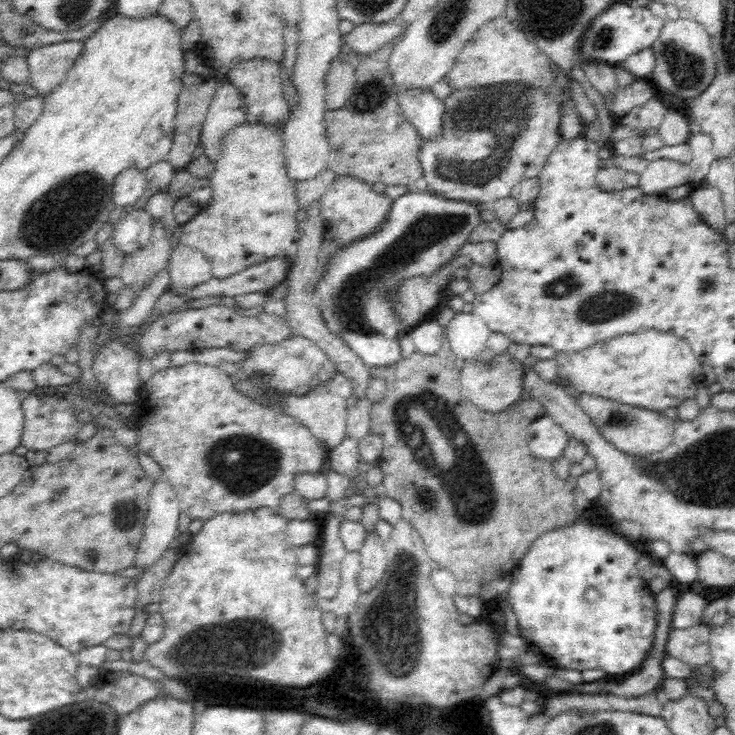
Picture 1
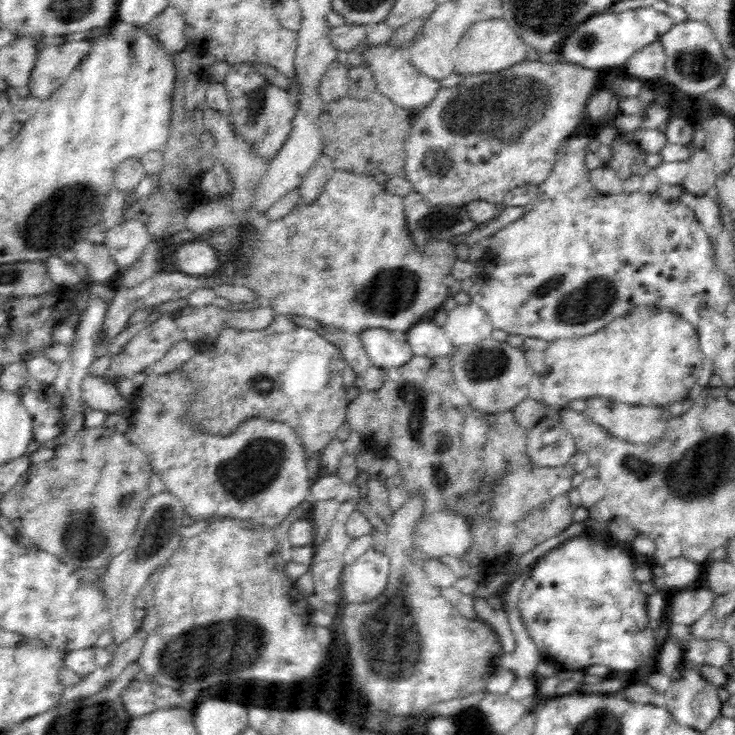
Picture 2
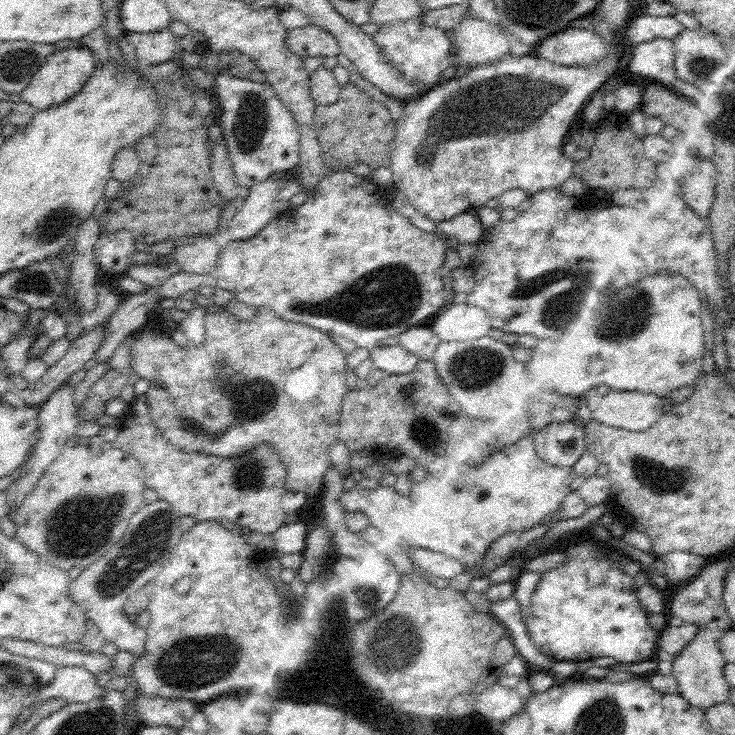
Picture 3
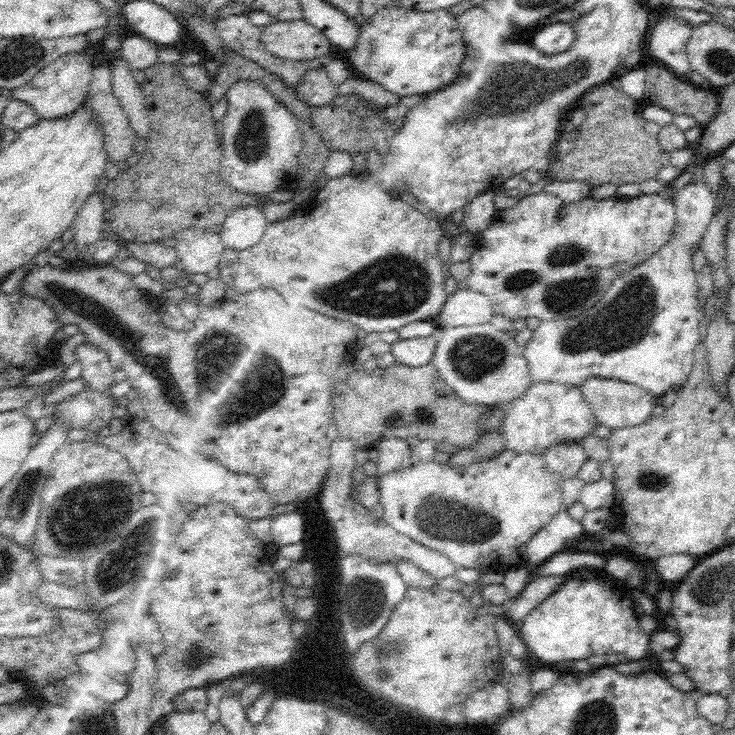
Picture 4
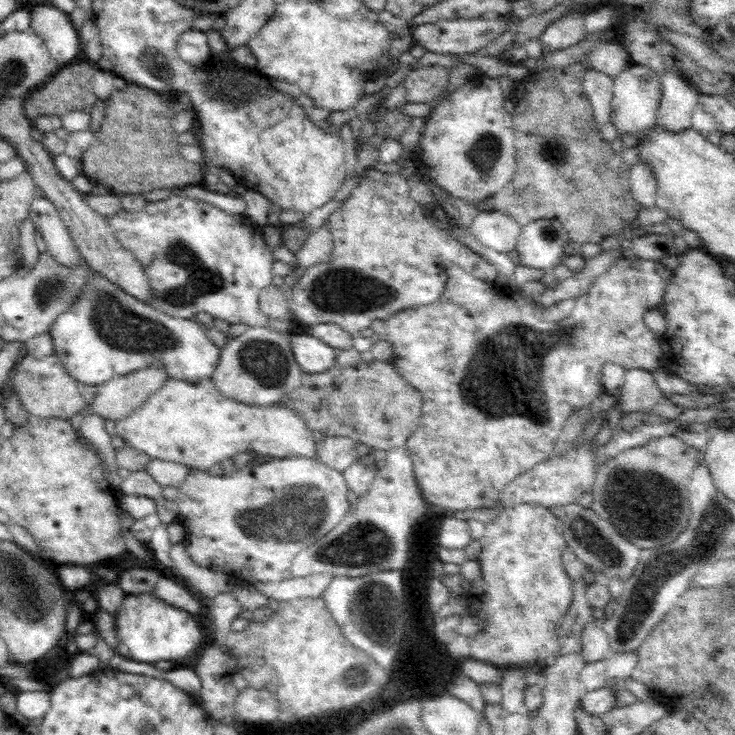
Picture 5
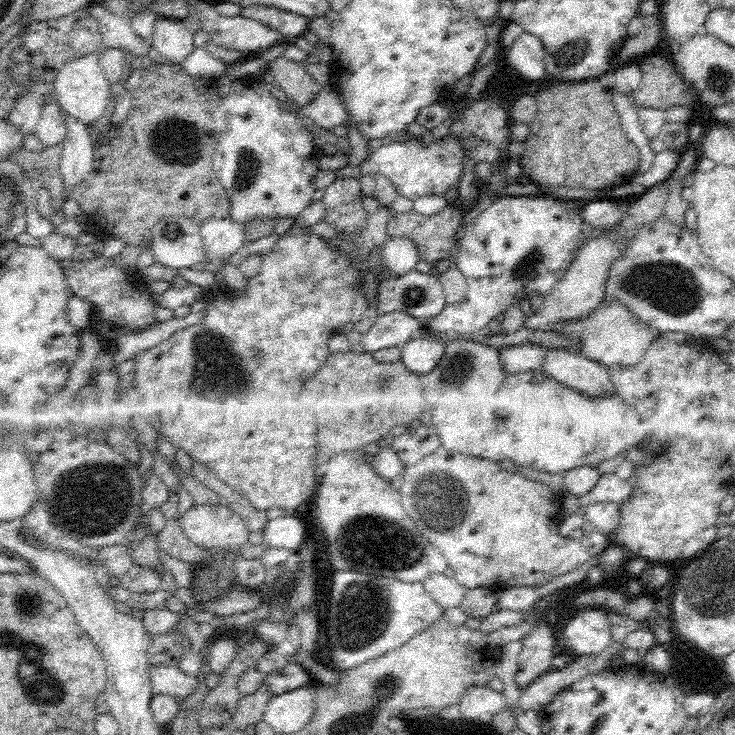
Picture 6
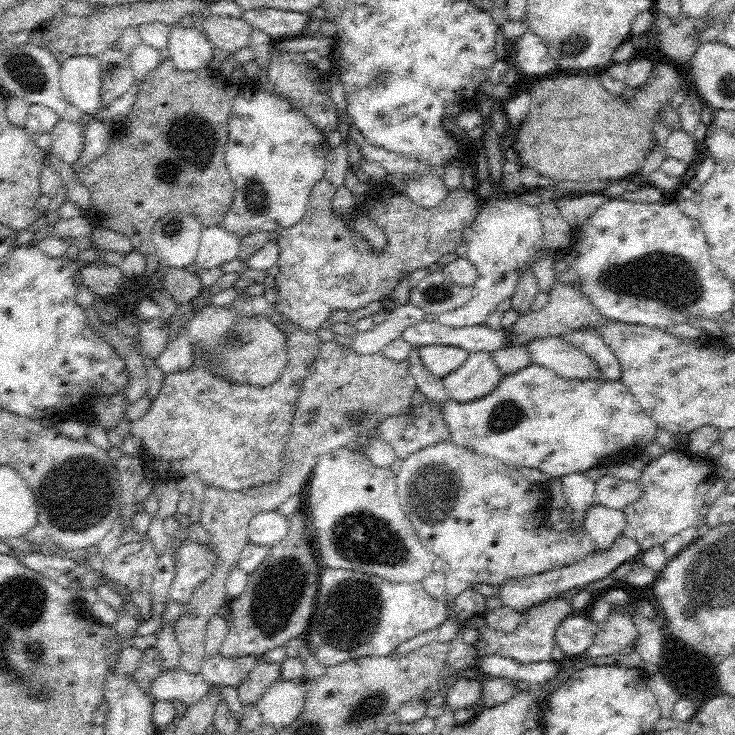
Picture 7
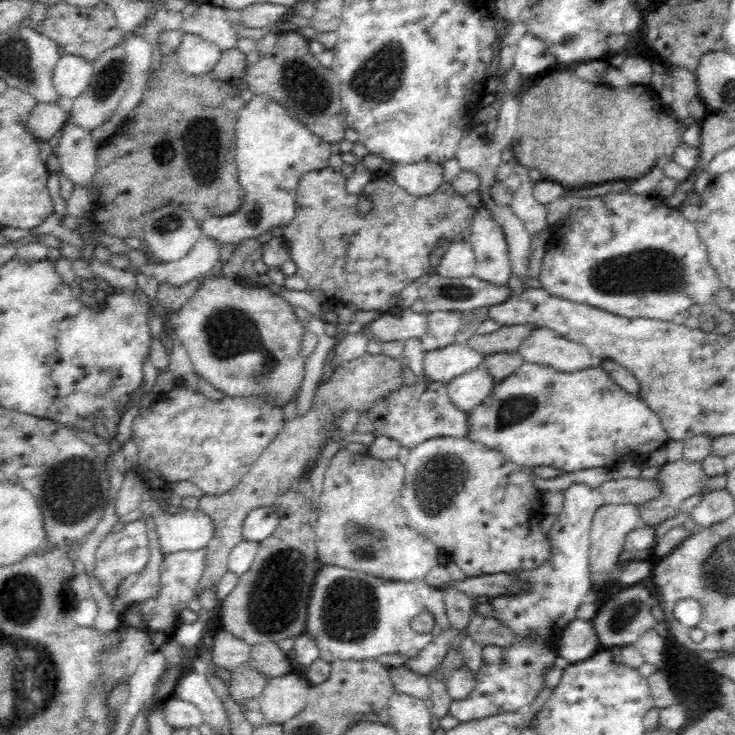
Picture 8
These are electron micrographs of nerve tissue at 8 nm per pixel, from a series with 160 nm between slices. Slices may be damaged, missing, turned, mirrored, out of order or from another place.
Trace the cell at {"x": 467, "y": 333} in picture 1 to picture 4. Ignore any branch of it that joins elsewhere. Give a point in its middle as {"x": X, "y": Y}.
{"x": 466, "y": 308}

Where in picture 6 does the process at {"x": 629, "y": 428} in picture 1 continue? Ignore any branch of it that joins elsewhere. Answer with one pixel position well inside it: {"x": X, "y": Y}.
{"x": 574, "y": 372}

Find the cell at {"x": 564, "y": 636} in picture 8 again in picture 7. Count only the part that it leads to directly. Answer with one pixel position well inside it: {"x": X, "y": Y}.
{"x": 576, "y": 634}

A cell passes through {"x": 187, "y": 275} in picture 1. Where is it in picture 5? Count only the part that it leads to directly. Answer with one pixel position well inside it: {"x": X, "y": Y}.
{"x": 541, "y": 244}

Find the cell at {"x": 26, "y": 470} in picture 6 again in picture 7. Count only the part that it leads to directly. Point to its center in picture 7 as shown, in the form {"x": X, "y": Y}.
{"x": 0, "y": 505}

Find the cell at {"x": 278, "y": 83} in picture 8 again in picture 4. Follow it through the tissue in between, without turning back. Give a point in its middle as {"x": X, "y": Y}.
{"x": 317, "y": 88}

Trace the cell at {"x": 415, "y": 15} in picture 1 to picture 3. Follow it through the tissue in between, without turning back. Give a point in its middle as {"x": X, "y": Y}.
{"x": 391, "y": 6}

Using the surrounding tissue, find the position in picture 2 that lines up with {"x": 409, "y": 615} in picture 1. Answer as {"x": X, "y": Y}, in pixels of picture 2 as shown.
{"x": 409, "y": 615}

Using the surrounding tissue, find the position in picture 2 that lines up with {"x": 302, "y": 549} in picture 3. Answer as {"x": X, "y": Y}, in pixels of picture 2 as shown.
{"x": 306, "y": 544}

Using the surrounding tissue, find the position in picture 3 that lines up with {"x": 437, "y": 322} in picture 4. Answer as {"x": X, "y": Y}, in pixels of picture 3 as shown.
{"x": 430, "y": 331}

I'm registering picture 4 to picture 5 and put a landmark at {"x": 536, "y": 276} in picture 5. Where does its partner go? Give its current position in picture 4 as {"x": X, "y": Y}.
{"x": 195, "y": 280}

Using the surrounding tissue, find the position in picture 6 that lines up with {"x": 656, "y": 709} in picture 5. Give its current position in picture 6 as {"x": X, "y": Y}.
{"x": 85, "y": 709}

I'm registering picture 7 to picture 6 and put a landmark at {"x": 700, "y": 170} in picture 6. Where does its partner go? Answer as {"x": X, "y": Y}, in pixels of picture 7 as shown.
{"x": 707, "y": 170}

